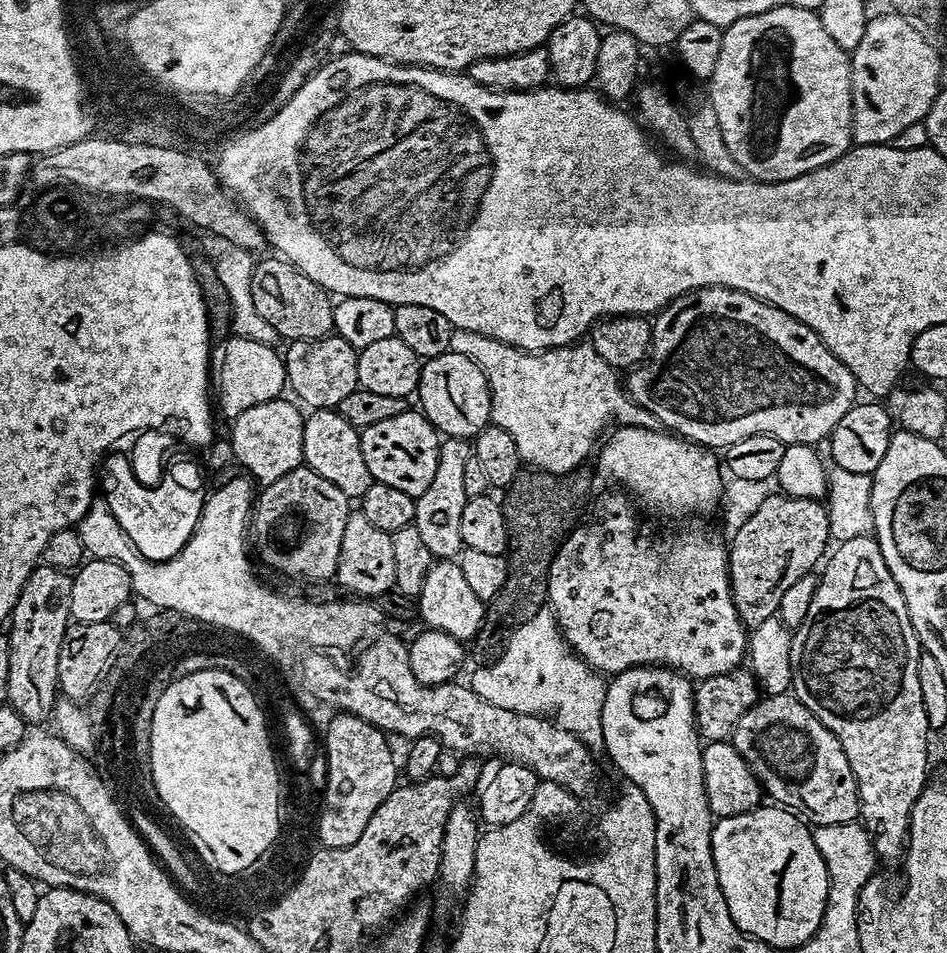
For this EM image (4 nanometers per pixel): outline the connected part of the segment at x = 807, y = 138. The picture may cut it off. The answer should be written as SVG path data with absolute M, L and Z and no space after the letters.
M788 3L781 8L771 8L762 14L744 16L738 22L727 25L723 29L722 51L718 54L718 62L714 66L714 74L707 81L707 99L714 106L714 114L718 114L718 126L722 126L722 139L730 154L734 154L734 162L742 166L749 177L760 182L775 182L777 180L793 180L807 172L818 170L838 158L842 158L853 147L852 139L852 62L850 52L838 46L827 34L819 15L810 8L796 8Z

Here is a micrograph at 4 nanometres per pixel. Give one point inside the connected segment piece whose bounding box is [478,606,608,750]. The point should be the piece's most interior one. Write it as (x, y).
(538, 673)

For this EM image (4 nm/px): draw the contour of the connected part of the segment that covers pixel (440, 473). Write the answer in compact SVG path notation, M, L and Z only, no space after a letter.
M445 439L438 454L438 470L434 470L430 486L426 486L424 493L416 497L415 526L433 558L455 557L462 547L462 509L469 498L464 488L464 467L473 452L473 445L467 440Z

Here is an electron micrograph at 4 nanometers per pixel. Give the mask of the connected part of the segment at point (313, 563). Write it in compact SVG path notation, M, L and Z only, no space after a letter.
M307 466L282 474L272 484L263 485L262 491L261 496L259 493L255 497L250 513L250 536L258 560L260 555L266 567L292 580L305 580L308 584L331 581L336 575L342 530L346 530L350 511L348 496L334 482L326 482L322 474L314 474Z

